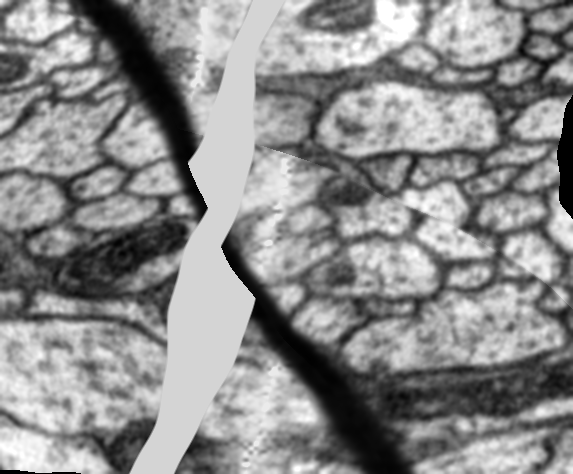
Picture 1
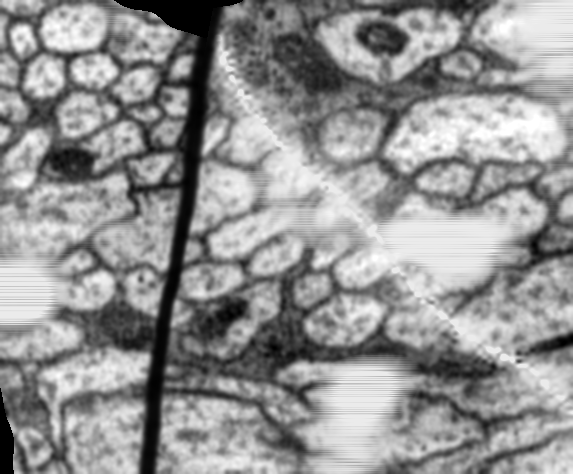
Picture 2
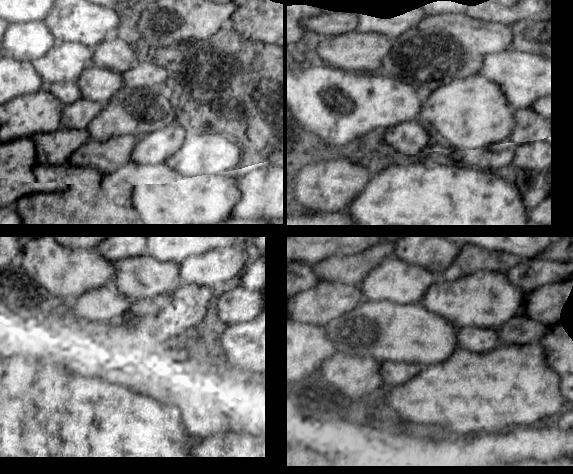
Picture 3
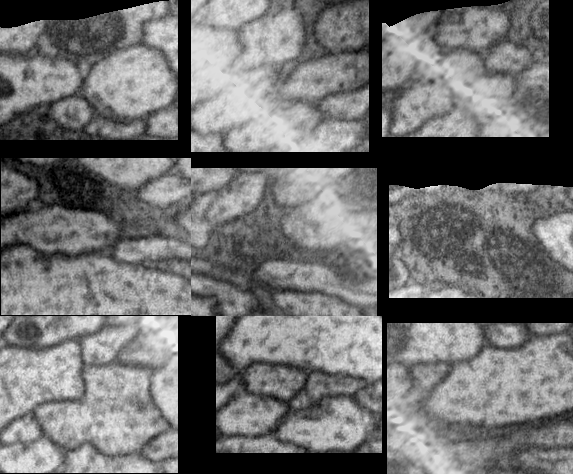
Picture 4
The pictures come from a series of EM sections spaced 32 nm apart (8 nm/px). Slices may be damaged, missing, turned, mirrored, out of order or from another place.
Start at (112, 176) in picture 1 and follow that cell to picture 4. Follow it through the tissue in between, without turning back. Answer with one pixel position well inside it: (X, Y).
(172, 443)

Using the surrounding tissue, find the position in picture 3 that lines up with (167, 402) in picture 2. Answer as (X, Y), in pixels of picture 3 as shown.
(97, 393)

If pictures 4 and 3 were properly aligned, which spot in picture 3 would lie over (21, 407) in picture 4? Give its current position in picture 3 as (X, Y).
(6, 197)

